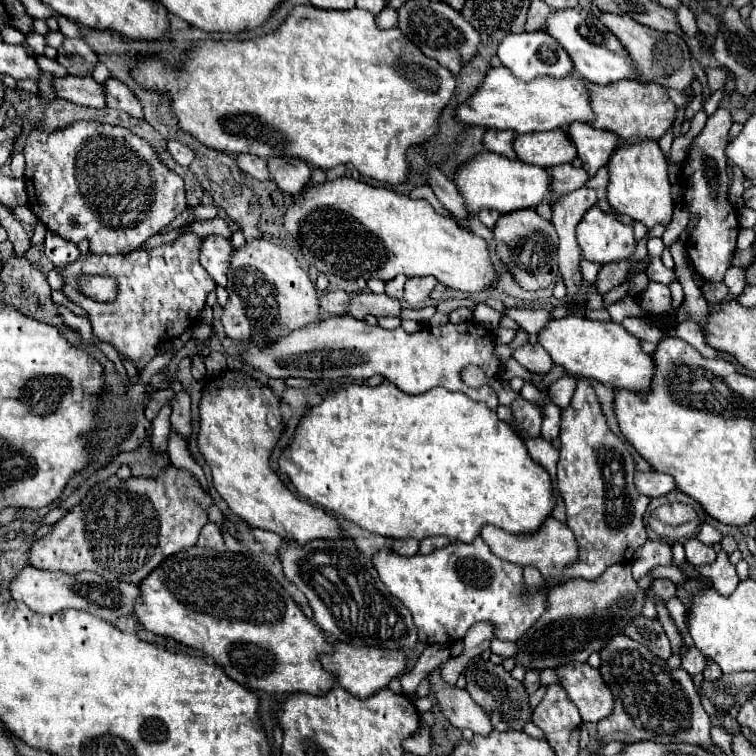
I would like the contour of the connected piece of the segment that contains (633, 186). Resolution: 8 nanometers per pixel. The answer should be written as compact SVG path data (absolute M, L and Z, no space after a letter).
M643 138L639 142L621 140L617 150L613 150L607 162L607 170L609 170L607 200L619 214L627 214L637 222L643 222L647 228L671 222L673 200L667 178L667 162L657 142L651 142L649 138Z

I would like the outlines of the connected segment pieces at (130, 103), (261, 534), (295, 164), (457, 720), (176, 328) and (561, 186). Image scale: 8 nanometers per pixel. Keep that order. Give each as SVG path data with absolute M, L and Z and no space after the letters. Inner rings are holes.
M109 78L107 82L103 82L103 86L107 86L107 108L127 112L133 118L143 118L143 110L141 110L139 100L131 94L131 90L123 82Z
M253 530L253 538L269 552L269 554L275 554L277 552L277 548L279 548L279 544L281 544L281 538L279 536L275 536L273 532L265 532L265 530Z
M269 158L269 170L275 184L287 194L299 194L309 182L311 168L299 158Z
M439 668L429 672L425 680L435 692L435 702L451 726L459 730L471 728L475 734L483 734L483 736L493 730L487 714L471 700L471 696L465 690L457 686L447 686L447 682L443 682Z
M183 234L175 242L151 250L133 250L127 256L87 256L63 270L63 292L69 300L81 306L93 326L99 342L113 346L121 356L131 360L141 372L155 356L157 346L165 344L171 336L181 336L199 320L205 306L207 292L215 282L199 264L201 238ZM79 276L109 276L117 282L117 296L111 302L97 302L79 290Z
M559 164L551 170L551 192L569 194L571 190L581 188L587 182L589 174L583 168L573 168L571 164Z

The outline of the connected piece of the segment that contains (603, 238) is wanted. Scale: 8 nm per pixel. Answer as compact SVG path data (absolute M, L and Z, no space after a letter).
M599 206L587 210L587 214L579 220L577 242L583 258L599 264L631 258L637 246L633 226L617 222L613 214L605 214Z

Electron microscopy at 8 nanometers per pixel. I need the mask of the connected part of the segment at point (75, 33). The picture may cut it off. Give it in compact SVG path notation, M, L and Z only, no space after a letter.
M53 14L53 18L59 22L59 32L61 34L65 34L69 38L79 38L81 32L79 32L79 28L77 28L77 24L73 20L69 20L65 16L59 16L59 14Z

